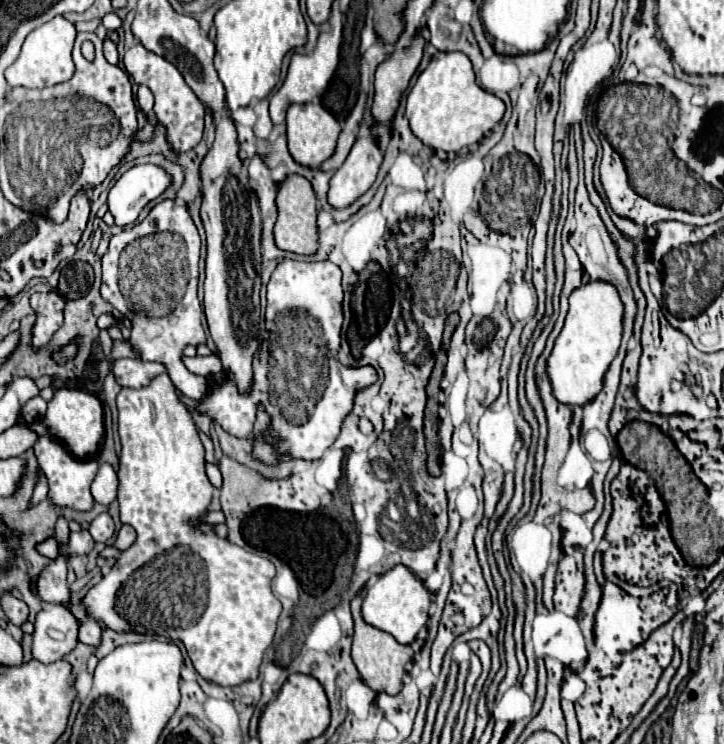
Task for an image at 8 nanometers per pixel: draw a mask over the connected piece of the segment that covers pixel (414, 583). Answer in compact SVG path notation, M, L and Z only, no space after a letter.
M403 564L393 566L389 572L381 574L373 586L369 586L363 600L363 620L379 630L389 632L401 644L411 644L419 630L427 624L431 606L431 592L425 584Z

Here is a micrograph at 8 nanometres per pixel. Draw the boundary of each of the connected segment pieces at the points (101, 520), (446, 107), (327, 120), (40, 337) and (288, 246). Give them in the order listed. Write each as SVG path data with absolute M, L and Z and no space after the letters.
M103 512L99 514L93 522L91 522L91 528L89 528L91 536L95 542L109 542L111 536L113 536L113 518L109 516L109 512Z
M447 52L443 58L433 58L419 74L409 92L407 118L413 134L427 146L445 152L459 152L477 144L505 114L501 98L485 92L475 84L471 62L461 52Z
M293 104L287 110L287 140L289 140L289 154L295 162L317 168L329 156L333 156L337 138L341 134L341 124L333 114L329 114L321 104Z
M55 290L35 292L31 294L31 308L35 310L37 316L31 330L31 346L39 348L45 346L53 338L53 334L61 328L65 298Z
M287 176L279 184L277 194L279 218L275 224L275 244L281 250L295 254L315 254L319 248L319 232L317 232L317 198L307 178L303 176Z

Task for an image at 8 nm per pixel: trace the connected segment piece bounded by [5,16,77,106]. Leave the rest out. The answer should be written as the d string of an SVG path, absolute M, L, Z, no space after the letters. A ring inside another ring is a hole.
M55 16L53 20L35 28L25 38L19 58L5 70L5 80L11 88L7 104L21 106L25 102L25 88L47 88L67 82L73 76L75 68L71 60L71 50L73 50L75 34L77 30L69 20L65 20L63 16Z

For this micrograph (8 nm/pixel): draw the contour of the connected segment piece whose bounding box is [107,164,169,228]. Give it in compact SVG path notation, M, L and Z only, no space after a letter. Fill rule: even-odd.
M141 164L127 170L109 190L107 204L115 224L121 228L133 224L143 206L157 198L167 186L169 176L153 164Z

